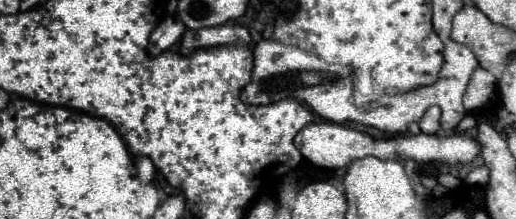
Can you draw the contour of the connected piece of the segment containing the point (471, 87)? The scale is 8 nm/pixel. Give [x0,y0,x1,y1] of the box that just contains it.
[464,66,496,112]

